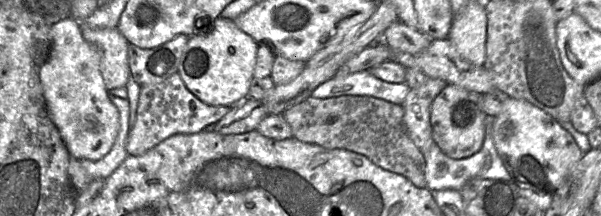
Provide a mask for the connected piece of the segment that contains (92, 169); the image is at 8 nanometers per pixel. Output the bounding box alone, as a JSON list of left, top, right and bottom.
[78,94,130,180]

